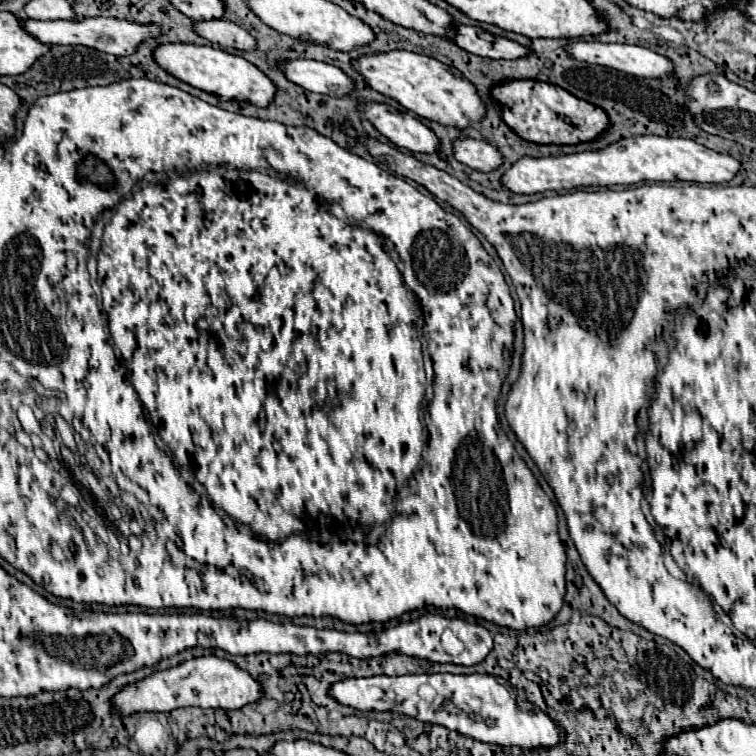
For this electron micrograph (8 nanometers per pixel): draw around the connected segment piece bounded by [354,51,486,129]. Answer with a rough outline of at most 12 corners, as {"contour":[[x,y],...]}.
{"contour":[[410,51],[362,55],[372,89],[430,121],[486,117],[458,69]]}

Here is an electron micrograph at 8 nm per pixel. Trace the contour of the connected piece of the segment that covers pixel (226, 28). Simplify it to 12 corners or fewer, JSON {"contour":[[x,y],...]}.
{"contour":[[226,19],[196,23],[212,45],[238,51],[256,49],[246,29]]}

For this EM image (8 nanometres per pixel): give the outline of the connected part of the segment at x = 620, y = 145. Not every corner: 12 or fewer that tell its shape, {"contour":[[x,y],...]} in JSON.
{"contour":[[628,137],[600,151],[524,157],[512,193],[728,183],[740,161],[692,139]]}

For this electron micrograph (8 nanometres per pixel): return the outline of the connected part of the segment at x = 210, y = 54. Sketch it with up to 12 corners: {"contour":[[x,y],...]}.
{"contour":[[166,43],[156,61],[220,101],[268,107],[276,85],[240,55]]}

